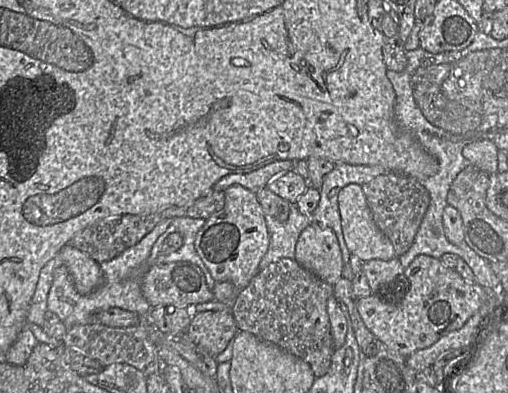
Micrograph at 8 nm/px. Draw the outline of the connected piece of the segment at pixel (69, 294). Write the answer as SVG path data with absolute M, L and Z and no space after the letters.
M179 216L163 220L137 244L127 248L115 258L99 263L103 282L89 294L81 294L76 290L72 276L65 265L57 267L54 270L52 285L47 297L48 310L56 314L67 328L77 324L93 323L92 315L112 307L135 312L141 317L145 317L152 307L142 293L141 281L149 268L157 263L156 258L150 260L153 245L175 218L179 218Z

